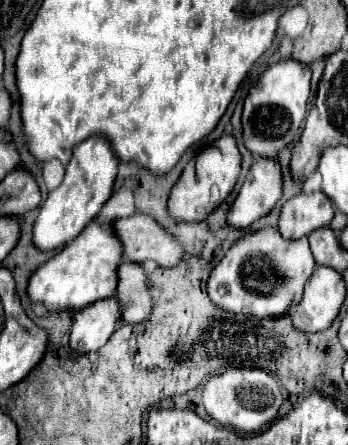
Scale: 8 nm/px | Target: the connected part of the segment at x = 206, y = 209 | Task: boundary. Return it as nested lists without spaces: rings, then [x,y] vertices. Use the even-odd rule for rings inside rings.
[[[221,136],[217,142],[199,152],[183,170],[177,184],[173,186],[167,210],[177,222],[201,222],[205,220],[233,190],[241,172],[241,154],[233,136]]]

